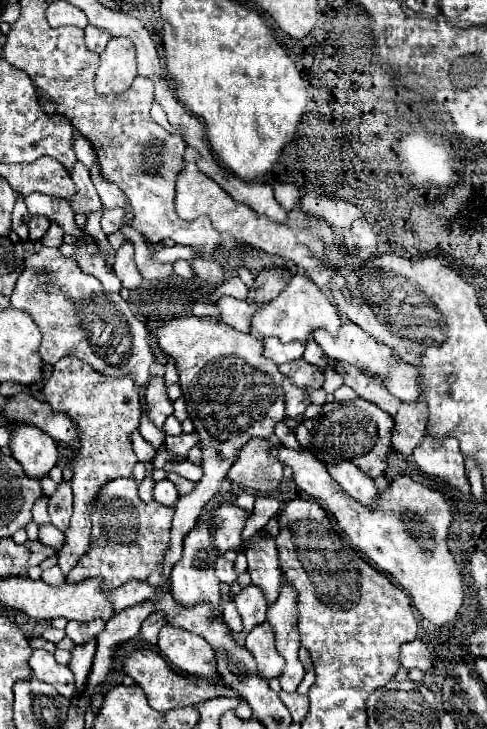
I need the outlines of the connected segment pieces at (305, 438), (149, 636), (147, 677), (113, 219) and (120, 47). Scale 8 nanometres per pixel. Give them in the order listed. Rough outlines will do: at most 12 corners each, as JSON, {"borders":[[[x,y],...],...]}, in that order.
{"borders":[[[355,398],[295,428],[323,464],[387,466],[393,418]],[[153,612],[141,626],[141,636],[157,644],[159,630],[167,624],[161,612]],[[149,648],[129,650],[123,670],[155,710],[219,696],[215,684],[175,672]],[[103,208],[101,226],[105,234],[121,228],[123,208]],[[111,38],[95,90],[123,92],[137,76],[131,40]]]}

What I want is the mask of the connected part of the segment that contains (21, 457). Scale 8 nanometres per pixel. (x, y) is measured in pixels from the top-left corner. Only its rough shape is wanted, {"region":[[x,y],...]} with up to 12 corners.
{"region":[[17,424],[9,448],[25,474],[47,476],[57,442],[35,426]]}

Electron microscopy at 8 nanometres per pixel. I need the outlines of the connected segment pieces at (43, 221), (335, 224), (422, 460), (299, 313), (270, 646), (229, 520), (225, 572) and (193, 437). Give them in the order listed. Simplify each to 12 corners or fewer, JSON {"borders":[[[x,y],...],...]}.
{"borders":[[[31,216],[29,238],[33,242],[49,228],[49,218]],[[303,196],[305,214],[345,240],[361,208],[329,196]],[[457,440],[415,448],[417,466],[471,494]],[[305,276],[253,316],[251,332],[307,342],[337,336],[335,304]],[[259,624],[245,648],[257,660],[259,676],[279,678],[285,660],[275,650],[273,628]],[[231,502],[211,512],[217,552],[241,550],[241,530],[253,516]],[[223,556],[215,560],[215,576],[221,582],[237,580],[233,564]],[[197,434],[167,436],[165,446],[171,454],[187,458]]]}

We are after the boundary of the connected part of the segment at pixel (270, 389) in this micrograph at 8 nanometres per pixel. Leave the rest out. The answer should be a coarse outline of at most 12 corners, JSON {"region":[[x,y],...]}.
{"region":[[213,318],[155,332],[175,360],[203,478],[175,506],[161,576],[239,448],[285,418],[263,342]]}

